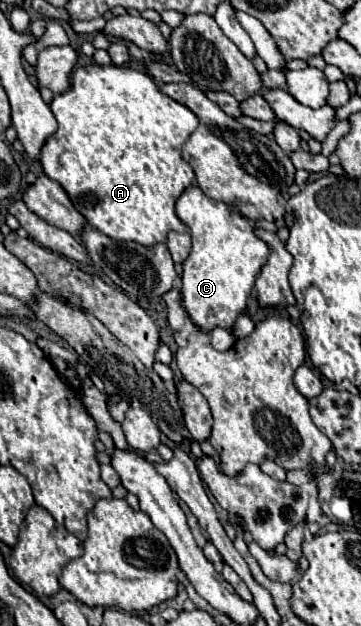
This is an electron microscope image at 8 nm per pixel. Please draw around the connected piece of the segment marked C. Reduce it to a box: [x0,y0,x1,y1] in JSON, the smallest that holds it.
[176,185,270,333]

